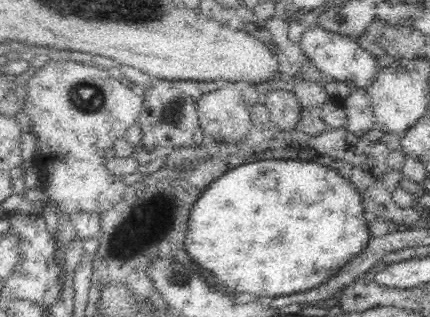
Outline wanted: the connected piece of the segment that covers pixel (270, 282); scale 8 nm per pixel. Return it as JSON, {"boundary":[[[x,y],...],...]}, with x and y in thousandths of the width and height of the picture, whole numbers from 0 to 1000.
{"boundary":[[[633,502],[567,514],[493,571],[442,659],[437,729],[426,760],[435,801],[498,861],[528,912],[544,918],[540,927],[581,924],[635,940],[749,899],[828,811],[860,751],[842,628],[828,590],[786,539],[735,511]]]}

